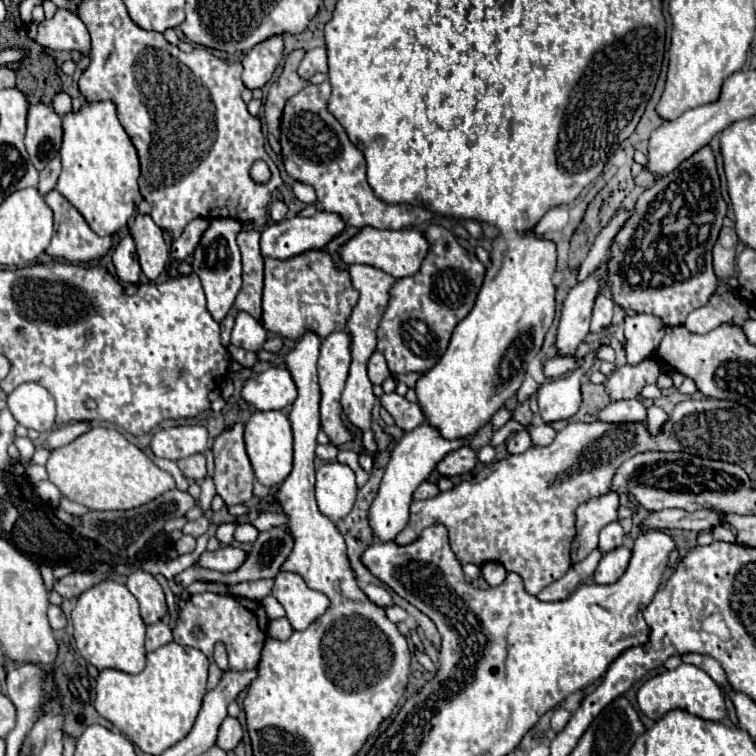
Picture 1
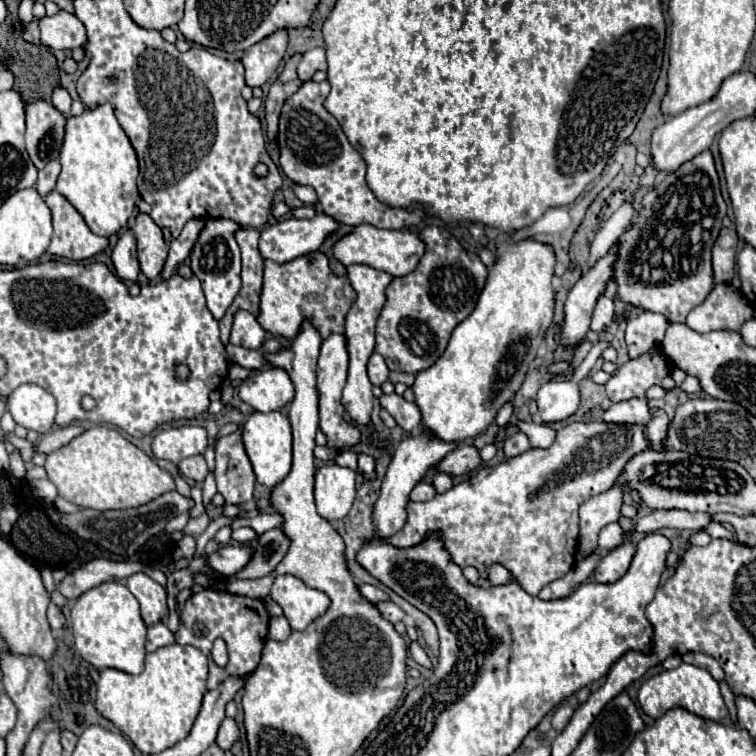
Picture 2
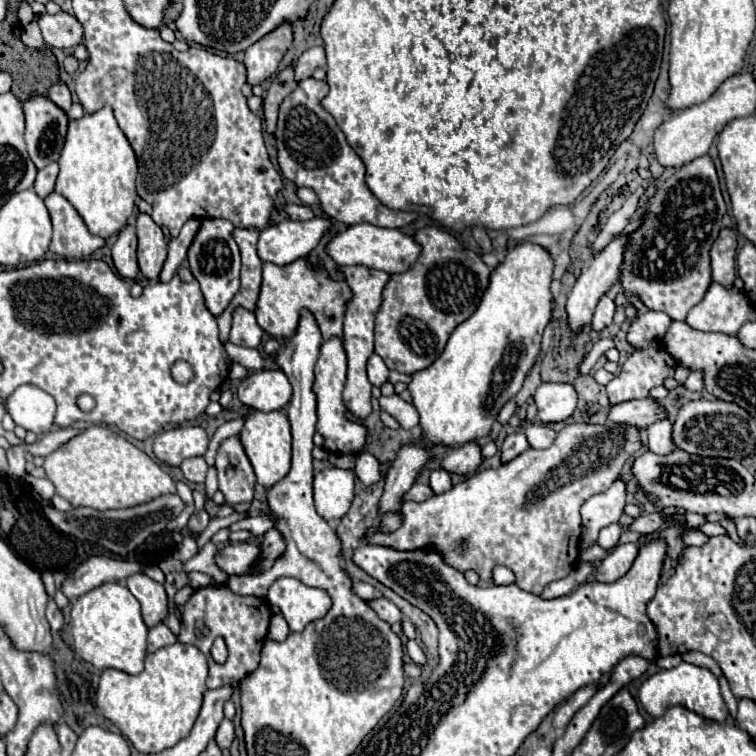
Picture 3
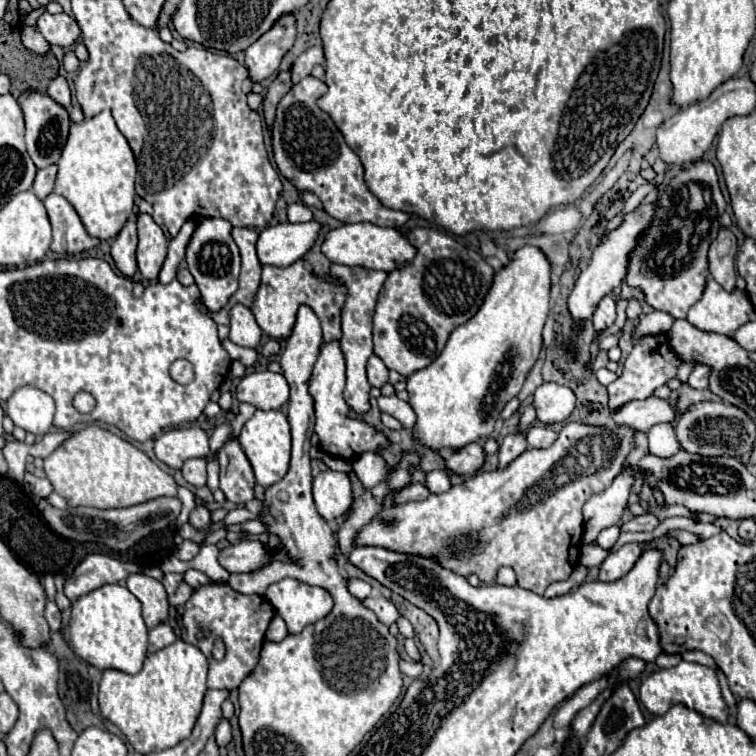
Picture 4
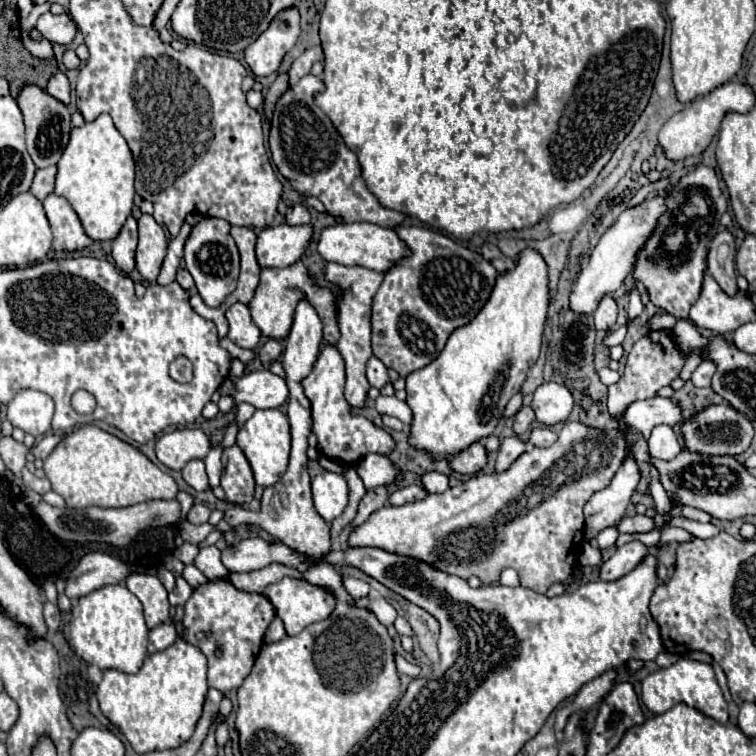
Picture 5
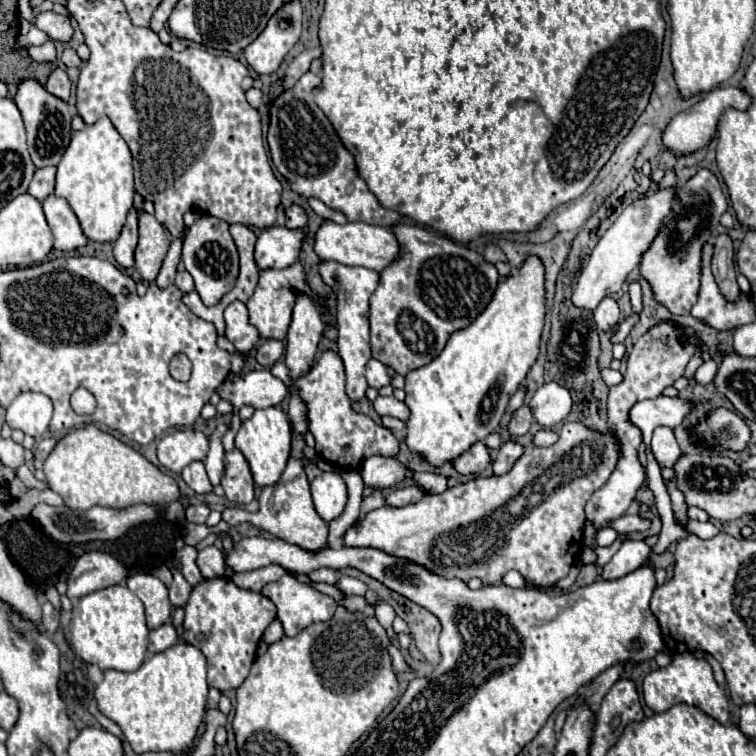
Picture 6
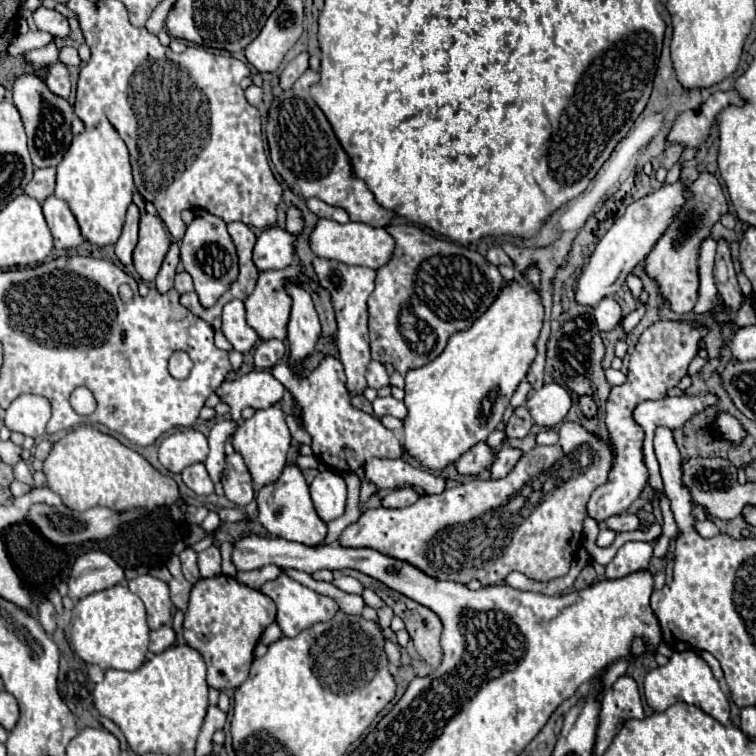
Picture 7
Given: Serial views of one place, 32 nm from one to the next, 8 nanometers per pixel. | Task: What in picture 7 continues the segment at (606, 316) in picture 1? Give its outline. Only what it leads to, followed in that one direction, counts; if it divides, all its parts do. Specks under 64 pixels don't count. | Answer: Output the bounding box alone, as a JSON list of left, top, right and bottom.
[594,298,622,332]

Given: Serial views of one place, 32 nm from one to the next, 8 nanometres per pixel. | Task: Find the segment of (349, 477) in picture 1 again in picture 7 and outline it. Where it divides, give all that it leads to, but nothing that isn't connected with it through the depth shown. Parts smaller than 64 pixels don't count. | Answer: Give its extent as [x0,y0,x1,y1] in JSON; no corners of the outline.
[310,472,346,522]

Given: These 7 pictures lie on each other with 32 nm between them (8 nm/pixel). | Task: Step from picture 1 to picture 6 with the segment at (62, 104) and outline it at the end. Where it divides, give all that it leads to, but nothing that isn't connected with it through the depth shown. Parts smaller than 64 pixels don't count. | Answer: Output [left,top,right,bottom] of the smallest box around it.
[46,66,70,100]

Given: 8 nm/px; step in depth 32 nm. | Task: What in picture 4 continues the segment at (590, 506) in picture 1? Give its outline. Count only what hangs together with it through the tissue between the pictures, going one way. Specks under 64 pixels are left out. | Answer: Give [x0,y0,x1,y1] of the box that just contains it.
[584,466,636,544]

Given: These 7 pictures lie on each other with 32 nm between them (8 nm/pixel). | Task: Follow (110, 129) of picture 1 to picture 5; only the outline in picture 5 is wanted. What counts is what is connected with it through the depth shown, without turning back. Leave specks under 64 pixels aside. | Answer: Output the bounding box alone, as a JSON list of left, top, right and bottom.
[56,114,134,240]

